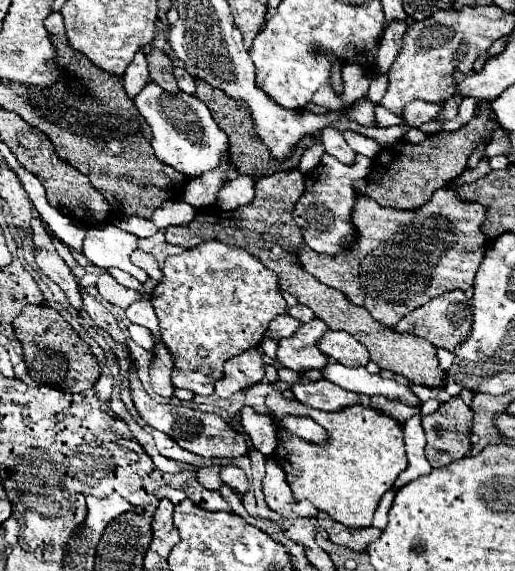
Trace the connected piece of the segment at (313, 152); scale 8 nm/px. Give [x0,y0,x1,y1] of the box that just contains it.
[299,142,323,174]

